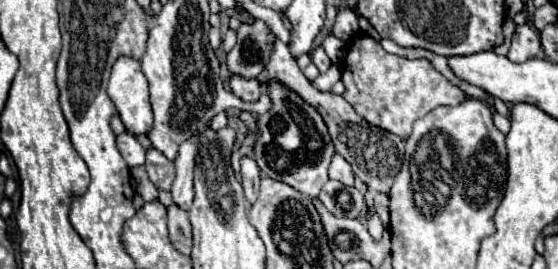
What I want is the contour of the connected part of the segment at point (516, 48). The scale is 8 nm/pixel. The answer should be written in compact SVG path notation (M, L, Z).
M527 23L519 25L513 33L507 57L513 63L523 63L523 61L539 57L539 55L541 55L541 43L539 43L537 31L533 27L529 27Z

